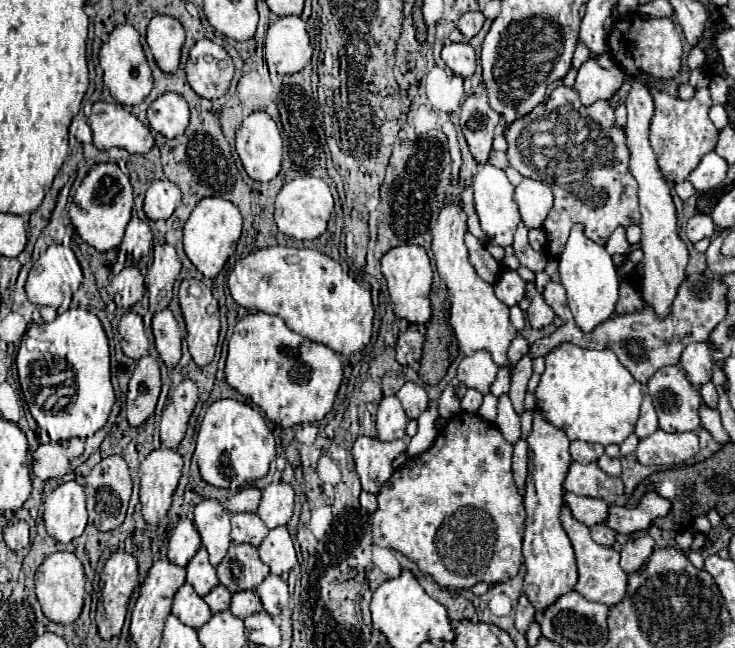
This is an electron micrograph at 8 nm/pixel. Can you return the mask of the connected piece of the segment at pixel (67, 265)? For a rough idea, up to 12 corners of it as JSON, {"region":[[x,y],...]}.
{"region":[[52,244],[28,272],[34,306],[60,308],[82,268],[74,252]]}

